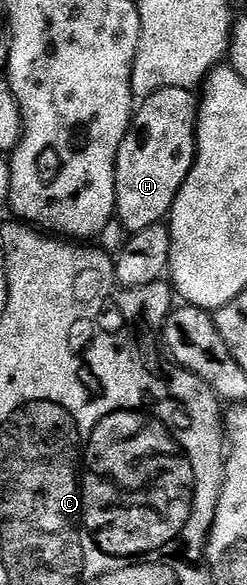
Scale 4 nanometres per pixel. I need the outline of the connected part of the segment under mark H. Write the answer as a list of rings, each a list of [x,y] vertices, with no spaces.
[[[157,87],[135,109],[132,125],[116,157],[116,218],[127,233],[159,225],[170,213],[196,158],[197,95],[190,90]]]

